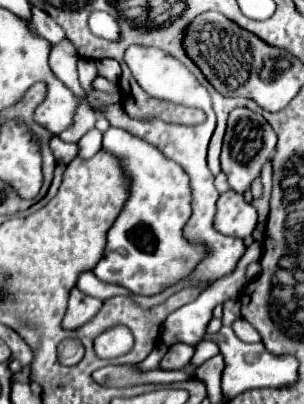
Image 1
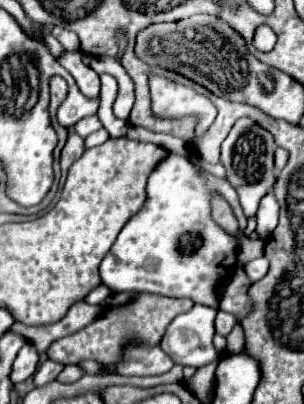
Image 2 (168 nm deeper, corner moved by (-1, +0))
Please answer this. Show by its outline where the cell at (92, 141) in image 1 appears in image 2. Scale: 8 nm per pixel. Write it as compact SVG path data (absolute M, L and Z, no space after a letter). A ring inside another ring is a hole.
M86 117L86 119L82 119L82 121L78 121L78 123L74 125L74 131L76 131L80 137L88 137L90 133L94 133L94 131L98 131L98 129L102 129L102 123L100 123L98 117Z

